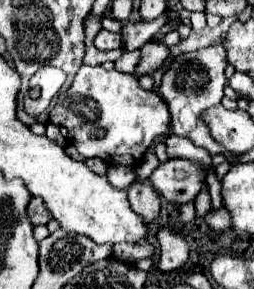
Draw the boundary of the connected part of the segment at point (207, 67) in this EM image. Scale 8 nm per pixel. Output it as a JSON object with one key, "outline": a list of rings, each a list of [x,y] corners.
{"outline":[[[212,44],[212,46],[196,50],[196,52],[180,54],[168,64],[168,68],[164,72],[160,96],[168,102],[168,108],[172,114],[172,130],[176,136],[190,138],[196,146],[202,146],[204,150],[208,150],[210,156],[224,154],[228,162],[235,164],[238,163],[238,158],[234,154],[222,150],[222,146],[218,146],[218,142],[214,142],[214,138],[210,138],[210,130],[200,118],[202,110],[220,104],[220,100],[224,96],[224,84],[226,84],[224,68],[226,68],[226,48],[222,44]]]}

